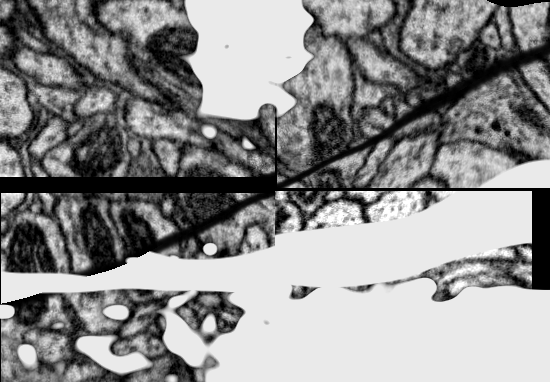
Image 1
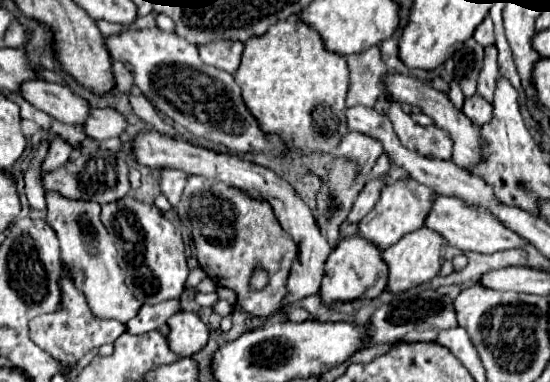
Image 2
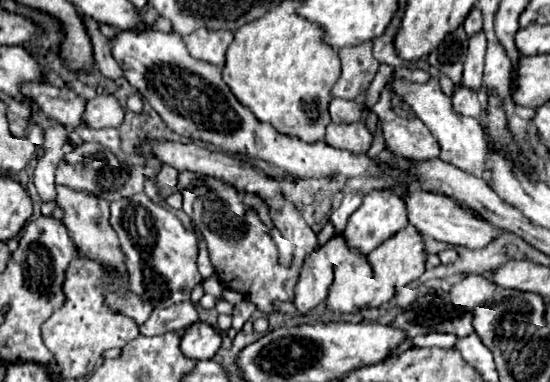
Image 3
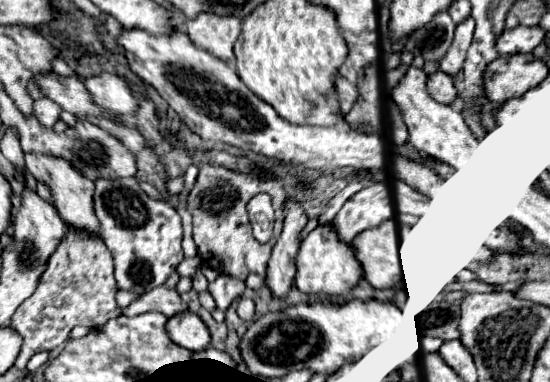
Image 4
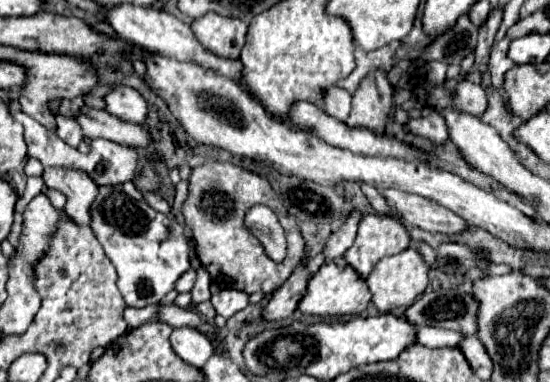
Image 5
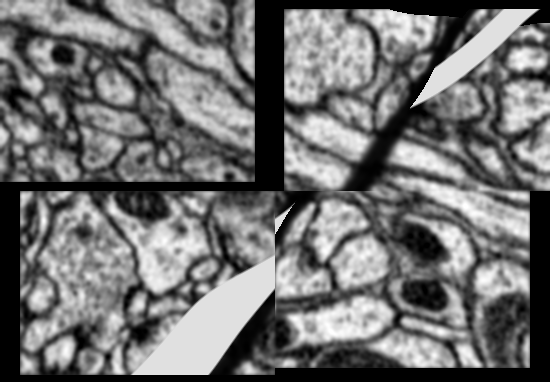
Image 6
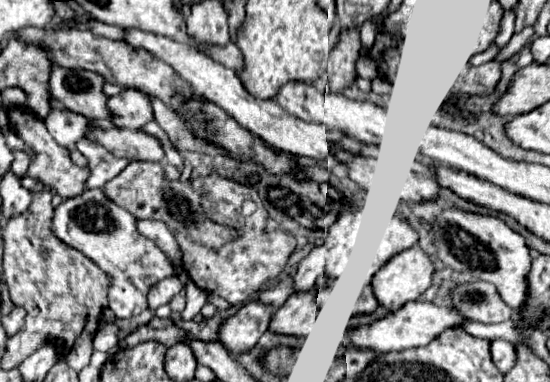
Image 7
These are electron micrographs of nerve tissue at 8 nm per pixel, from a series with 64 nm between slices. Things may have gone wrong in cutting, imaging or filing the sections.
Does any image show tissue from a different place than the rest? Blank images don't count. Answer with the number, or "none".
none

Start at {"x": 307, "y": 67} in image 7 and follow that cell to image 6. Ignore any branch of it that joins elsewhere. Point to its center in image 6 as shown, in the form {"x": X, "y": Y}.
{"x": 316, "y": 50}

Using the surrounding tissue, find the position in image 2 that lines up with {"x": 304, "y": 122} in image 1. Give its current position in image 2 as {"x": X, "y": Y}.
{"x": 299, "y": 121}

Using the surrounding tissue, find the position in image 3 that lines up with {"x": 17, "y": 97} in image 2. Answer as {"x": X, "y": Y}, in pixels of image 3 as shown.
{"x": 6, "y": 93}

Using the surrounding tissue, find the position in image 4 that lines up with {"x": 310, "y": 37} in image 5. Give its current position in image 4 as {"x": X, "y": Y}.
{"x": 300, "y": 21}

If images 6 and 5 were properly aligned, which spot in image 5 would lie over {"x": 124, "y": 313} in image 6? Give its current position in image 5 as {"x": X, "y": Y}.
{"x": 101, "y": 325}

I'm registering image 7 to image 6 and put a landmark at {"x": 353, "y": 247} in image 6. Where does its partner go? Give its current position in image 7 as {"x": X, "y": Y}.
{"x": 402, "y": 260}

